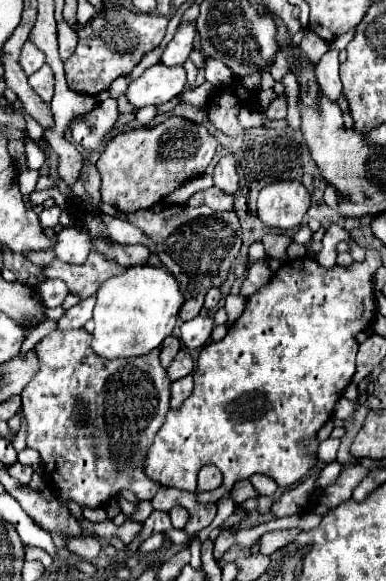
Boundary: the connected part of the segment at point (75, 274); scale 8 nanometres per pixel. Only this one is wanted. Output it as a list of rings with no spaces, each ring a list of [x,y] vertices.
[[[91,249],[87,261],[83,265],[69,265],[63,261],[53,261],[49,267],[45,267],[47,277],[63,279],[71,293],[79,293],[81,299],[93,295],[103,281],[111,279],[113,275],[119,275],[123,271],[121,265],[107,261],[103,255]]]

